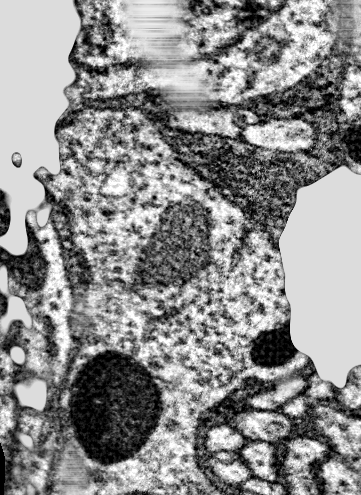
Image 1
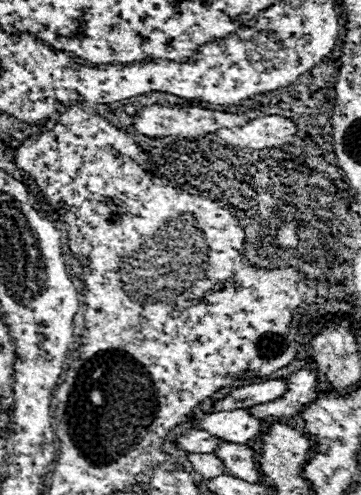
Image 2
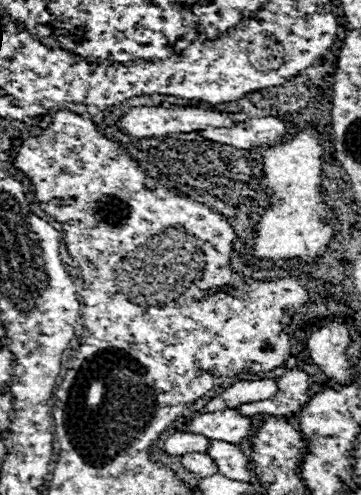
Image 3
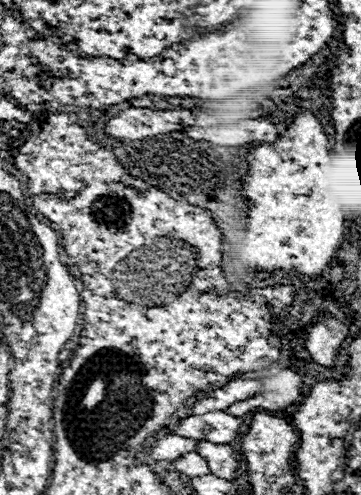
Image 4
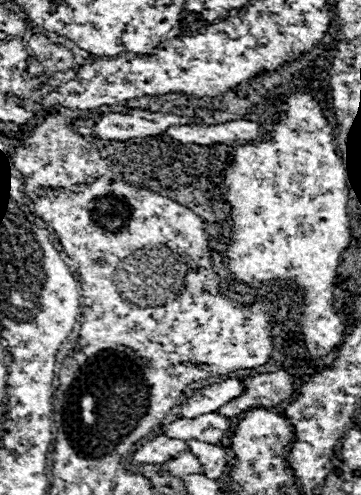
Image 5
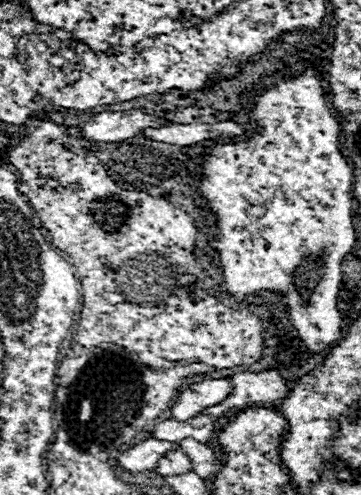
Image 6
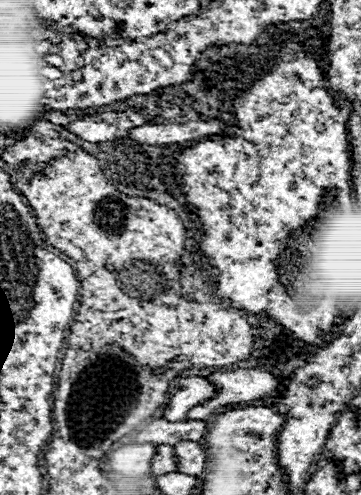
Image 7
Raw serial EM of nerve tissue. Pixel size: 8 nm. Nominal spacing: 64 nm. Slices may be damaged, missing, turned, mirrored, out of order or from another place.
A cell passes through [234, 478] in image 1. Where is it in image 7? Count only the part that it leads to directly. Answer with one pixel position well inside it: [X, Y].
[163, 462]

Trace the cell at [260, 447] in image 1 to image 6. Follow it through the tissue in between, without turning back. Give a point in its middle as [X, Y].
[205, 463]

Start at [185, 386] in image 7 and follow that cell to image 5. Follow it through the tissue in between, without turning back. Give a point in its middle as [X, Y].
[210, 398]

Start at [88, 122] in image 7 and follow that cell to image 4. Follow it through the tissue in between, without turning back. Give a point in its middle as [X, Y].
[133, 124]

